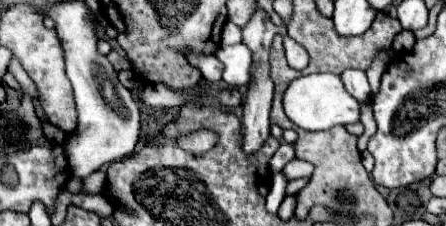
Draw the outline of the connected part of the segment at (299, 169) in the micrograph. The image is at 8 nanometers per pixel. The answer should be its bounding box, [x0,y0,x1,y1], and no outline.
[283,158,313,180]

